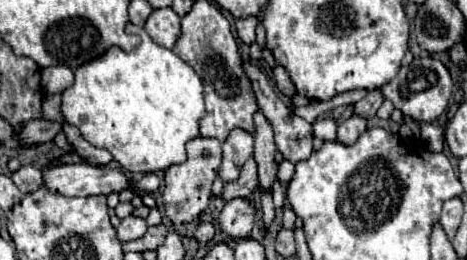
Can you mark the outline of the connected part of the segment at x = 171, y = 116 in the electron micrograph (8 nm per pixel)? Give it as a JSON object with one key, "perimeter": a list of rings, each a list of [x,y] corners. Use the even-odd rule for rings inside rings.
{"perimeter":[[[127,22],[125,26],[127,34],[137,34],[141,38],[141,44],[125,52],[117,46],[111,46],[103,56],[81,64],[75,70],[75,82],[61,94],[61,114],[65,122],[79,128],[81,136],[97,146],[105,148],[113,154],[113,158],[129,172],[159,172],[169,168],[171,164],[185,162],[185,144],[187,140],[199,136],[197,124],[201,116],[205,114],[203,104],[203,84],[199,76],[185,64],[177,54],[173,54],[169,48],[159,46],[151,40],[151,36],[145,32],[145,28],[135,26]]]}

